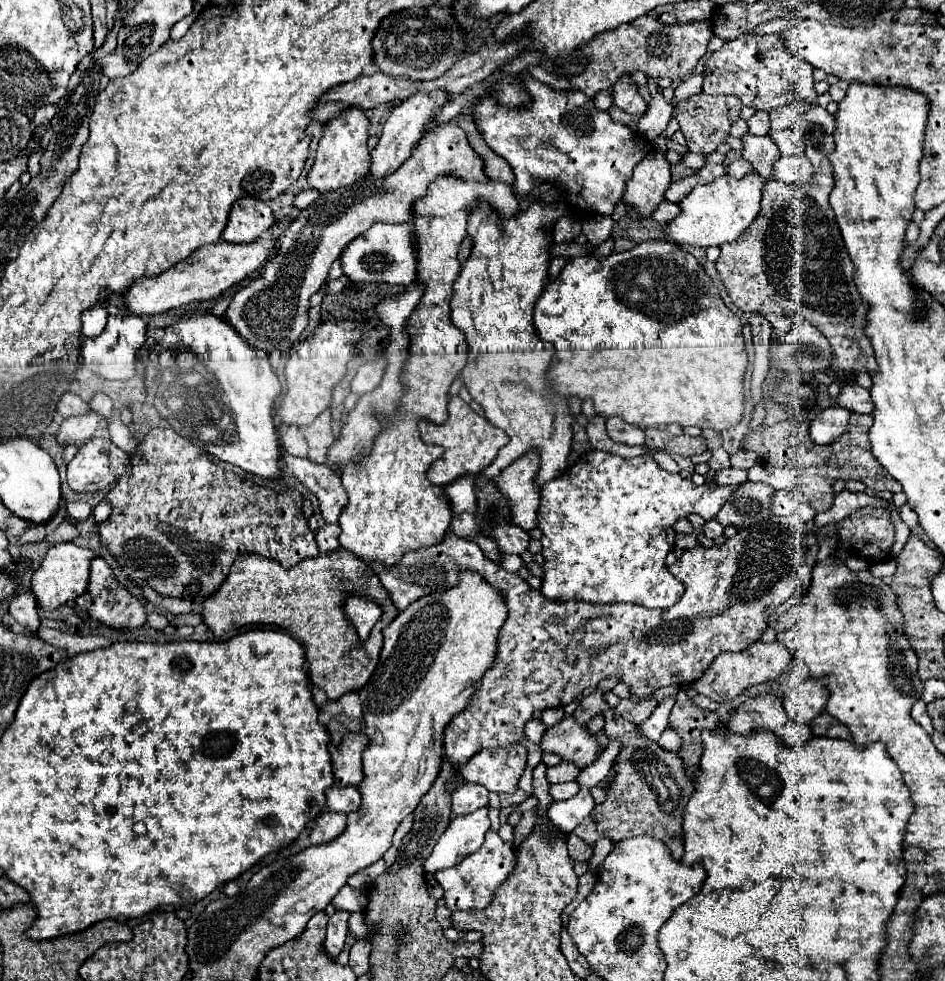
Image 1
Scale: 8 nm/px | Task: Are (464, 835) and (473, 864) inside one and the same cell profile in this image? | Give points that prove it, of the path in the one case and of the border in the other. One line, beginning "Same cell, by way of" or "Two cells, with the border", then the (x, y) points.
Two cells, with the border (454, 866), (459, 863), (459, 860), (466, 858), (466, 855), (474, 854), (474, 851), (477, 851), (482, 846), (482, 843), (484, 843), (485, 835)

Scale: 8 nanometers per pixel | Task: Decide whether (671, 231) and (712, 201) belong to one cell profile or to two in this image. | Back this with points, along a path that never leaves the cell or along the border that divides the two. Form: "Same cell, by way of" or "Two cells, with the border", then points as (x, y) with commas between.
Same cell, by way of (697, 213)

